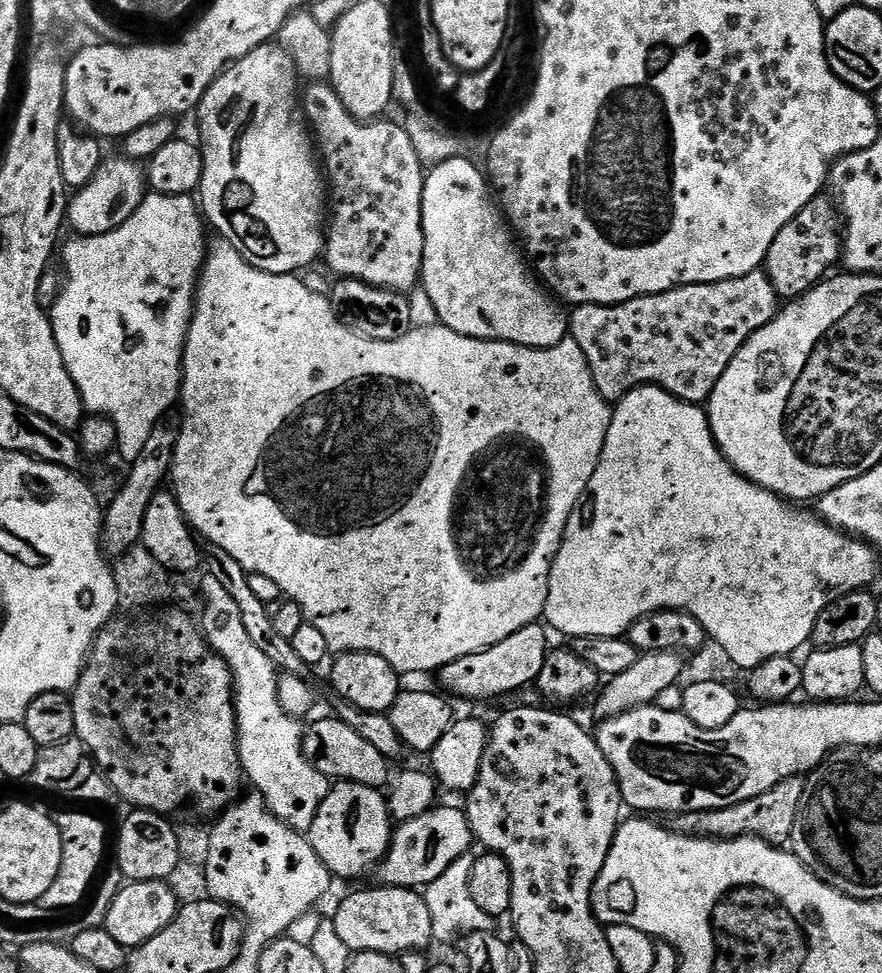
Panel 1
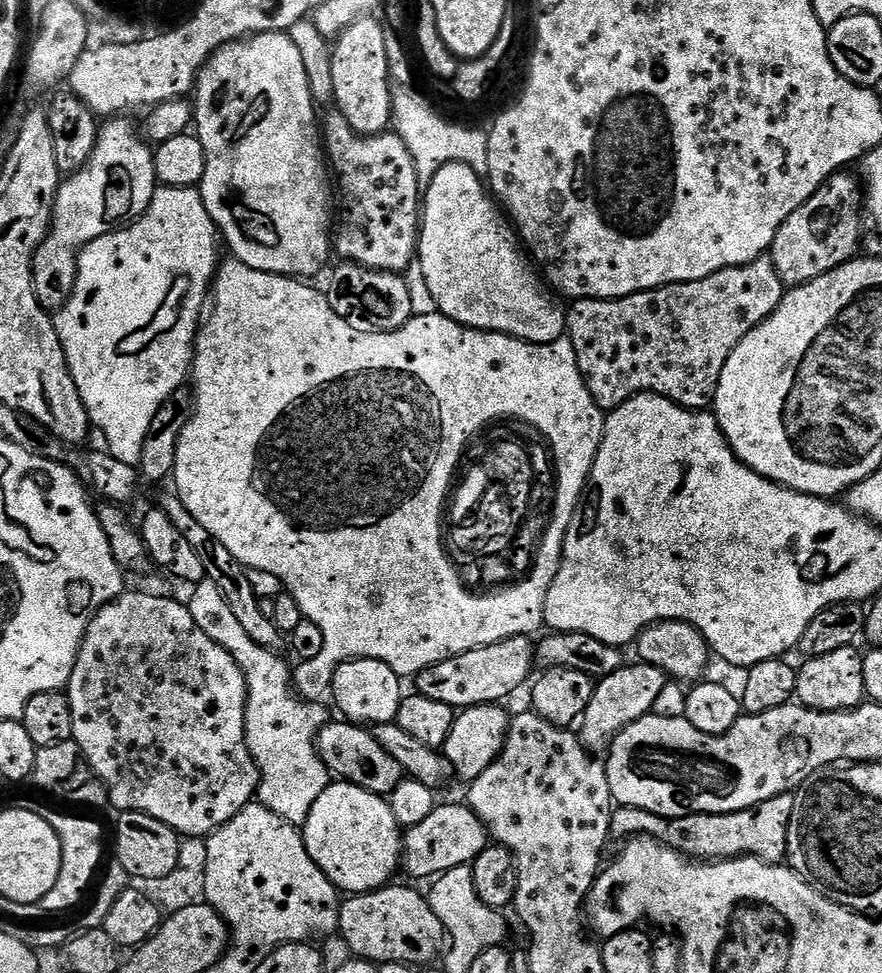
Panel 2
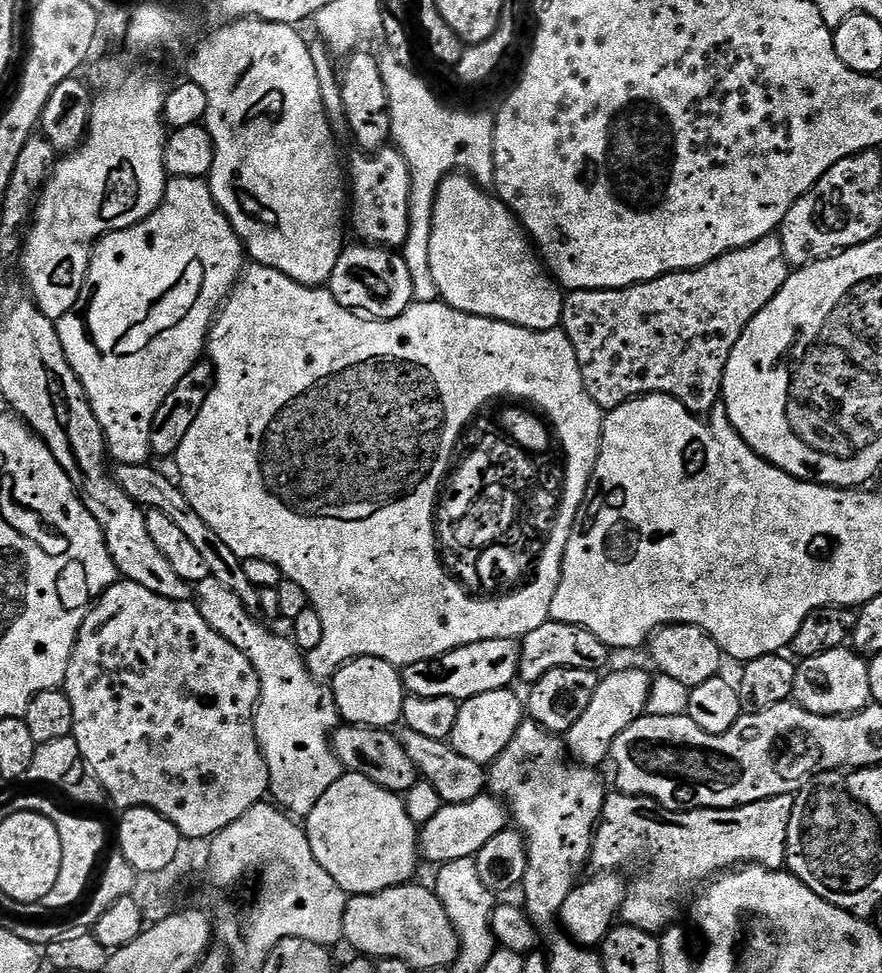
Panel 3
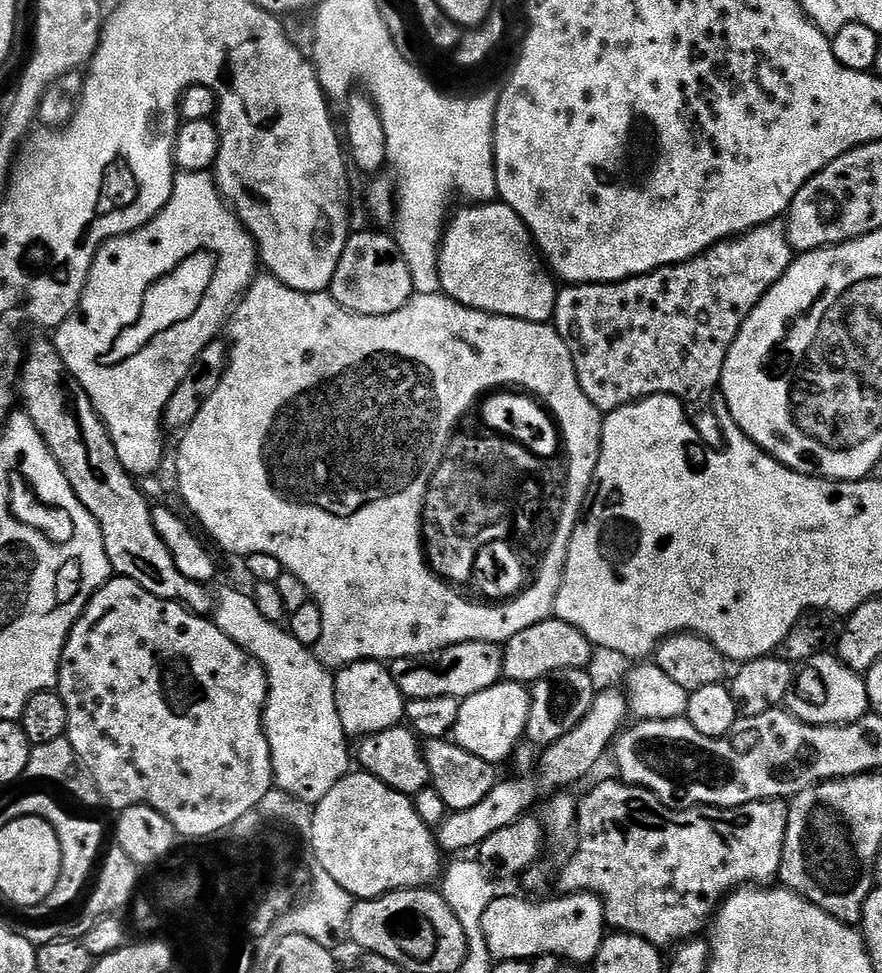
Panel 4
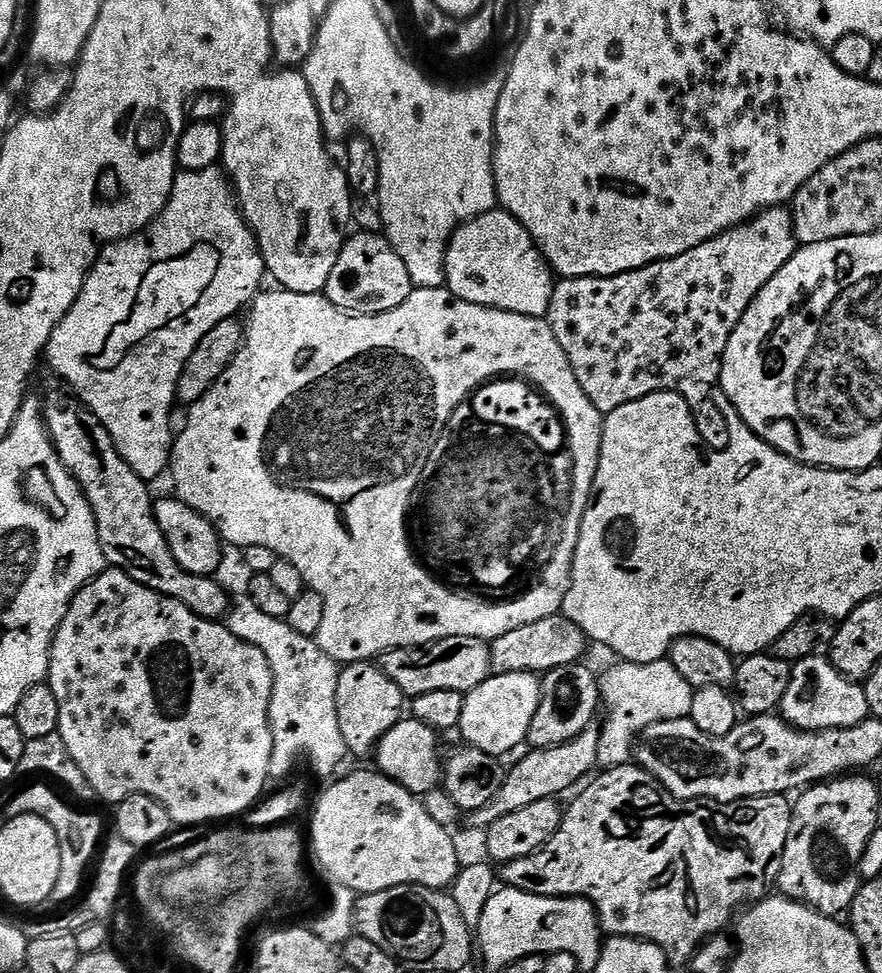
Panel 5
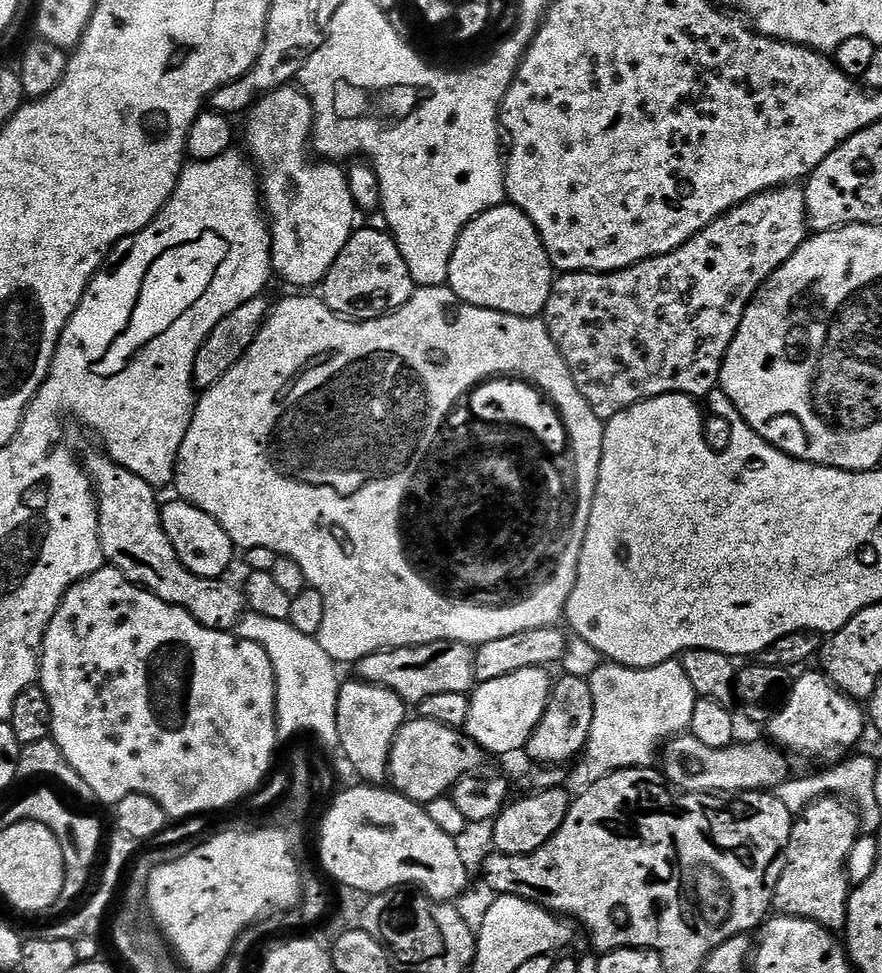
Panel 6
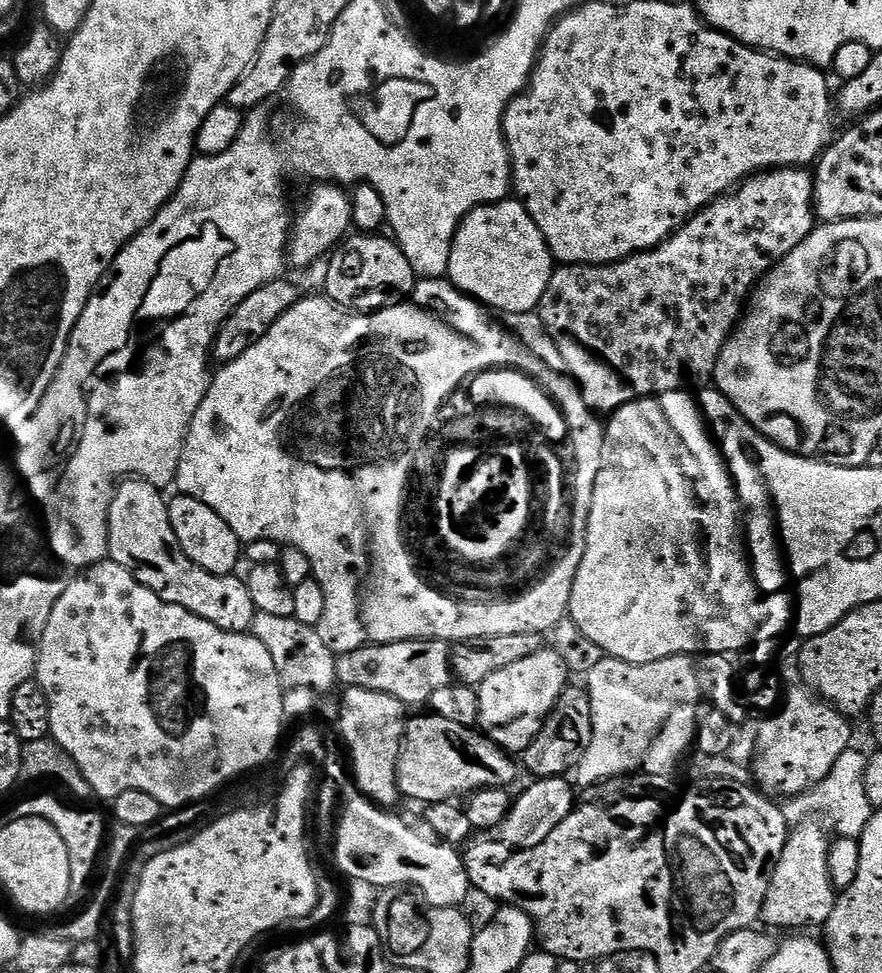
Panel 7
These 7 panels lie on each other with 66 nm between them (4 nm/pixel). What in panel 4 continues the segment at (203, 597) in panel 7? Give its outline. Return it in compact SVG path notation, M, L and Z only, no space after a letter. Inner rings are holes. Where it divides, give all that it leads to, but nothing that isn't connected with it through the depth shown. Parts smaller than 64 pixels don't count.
M51 339L48 340L36 340L32 345L27 345L24 358L22 361L22 367L18 373L18 400L24 403L24 408L28 411L28 416L32 419L31 427L37 432L40 437L46 442L46 446L50 450L50 454L56 460L56 466L59 472L59 475L64 475L62 477L63 483L68 484L72 487L72 495L74 497L75 503L81 504L93 518L96 519L96 527L98 529L98 539L106 546L106 554L110 558L112 563L112 571L117 576L125 576L130 578L134 582L138 582L138 586L142 586L142 590L146 590L150 594L154 594L158 598L163 600L172 600L175 604L180 604L182 607L188 609L190 612L196 613L197 616L207 617L211 613L214 607L214 596L209 589L203 584L194 582L190 578L186 578L178 570L178 566L174 566L174 558L170 554L170 550L166 550L166 546L162 542L162 538L158 534L158 530L154 526L152 521L152 509L153 505L149 502L149 499L144 496L140 491L137 483L133 480L133 477L128 475L128 471L122 466L122 462L118 458L118 454L114 450L114 442L110 438L108 433L108 427L100 421L100 416L94 410L94 406L91 402L88 401L88 396L80 391L79 387L74 383L71 376L68 374L68 369L65 368L62 358L58 354L55 343Z

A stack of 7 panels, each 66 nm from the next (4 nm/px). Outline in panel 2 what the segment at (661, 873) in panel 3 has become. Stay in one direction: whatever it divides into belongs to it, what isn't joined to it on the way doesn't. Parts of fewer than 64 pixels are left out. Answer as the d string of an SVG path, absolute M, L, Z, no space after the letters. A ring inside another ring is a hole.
M789 794L787 796L775 796L772 800L767 800L741 812L683 816L681 820L668 820L664 816L650 814L646 810L620 806L612 813L612 836L616 838L618 836L624 836L623 838L651 836L653 840L669 845L689 858L699 858L704 862L719 862L725 858L750 855L756 857L757 860L766 860L769 864L778 864L788 854L788 827L790 826L790 818L794 814L795 805L796 796Z

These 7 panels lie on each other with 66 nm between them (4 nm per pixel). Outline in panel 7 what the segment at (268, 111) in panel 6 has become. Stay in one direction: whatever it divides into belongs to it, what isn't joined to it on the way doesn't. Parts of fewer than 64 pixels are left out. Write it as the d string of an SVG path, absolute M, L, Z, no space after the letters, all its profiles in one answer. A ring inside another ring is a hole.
M316 182L309 188L312 189L309 190L304 205L297 212L295 209L290 224L286 260L291 267L293 264L296 268L308 268L320 259L323 261L349 235L353 227L351 207L346 206L350 196L341 185L335 182Z

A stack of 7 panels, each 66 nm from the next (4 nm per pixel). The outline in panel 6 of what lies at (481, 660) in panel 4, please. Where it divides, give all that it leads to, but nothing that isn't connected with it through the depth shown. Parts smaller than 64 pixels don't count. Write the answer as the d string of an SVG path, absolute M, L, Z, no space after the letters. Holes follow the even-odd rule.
M443 640L433 644L423 644L417 648L385 648L383 652L375 652L357 660L354 671L355 675L365 680L367 684L389 688L409 705L419 706L423 700L434 694L471 693L477 683L473 655L473 649L469 645Z

